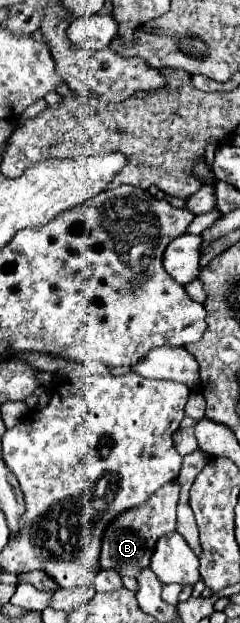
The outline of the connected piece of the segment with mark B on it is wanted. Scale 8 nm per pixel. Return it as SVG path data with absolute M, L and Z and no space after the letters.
M167 482L157 490L157 494L149 496L149 502L145 506L135 506L133 510L127 510L105 530L105 542L101 542L101 558L99 558L99 568L101 570L117 570L121 576L131 576L137 578L143 568L149 566L155 544L159 538L165 534L175 532L175 508L177 508L177 498L179 498L179 486L177 482Z

